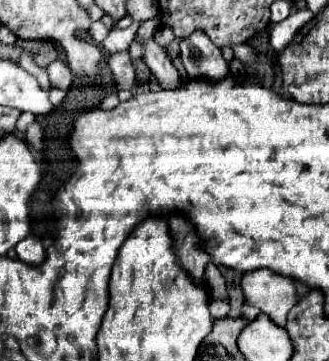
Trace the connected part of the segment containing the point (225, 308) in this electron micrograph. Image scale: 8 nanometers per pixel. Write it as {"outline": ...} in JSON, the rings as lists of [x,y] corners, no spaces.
{"outline":[[[225,299],[211,301],[211,303],[209,303],[209,311],[211,311],[211,317],[213,317],[213,319],[223,319],[223,317],[227,317],[227,313],[229,313],[229,301],[225,301]]]}

